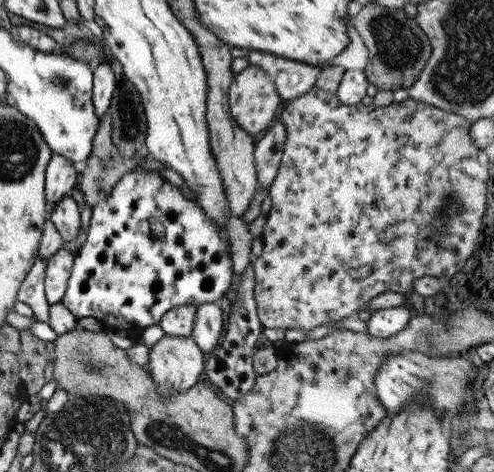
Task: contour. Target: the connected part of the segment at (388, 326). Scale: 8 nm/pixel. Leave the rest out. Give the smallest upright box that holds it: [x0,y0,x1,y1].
[366,306,410,338]

